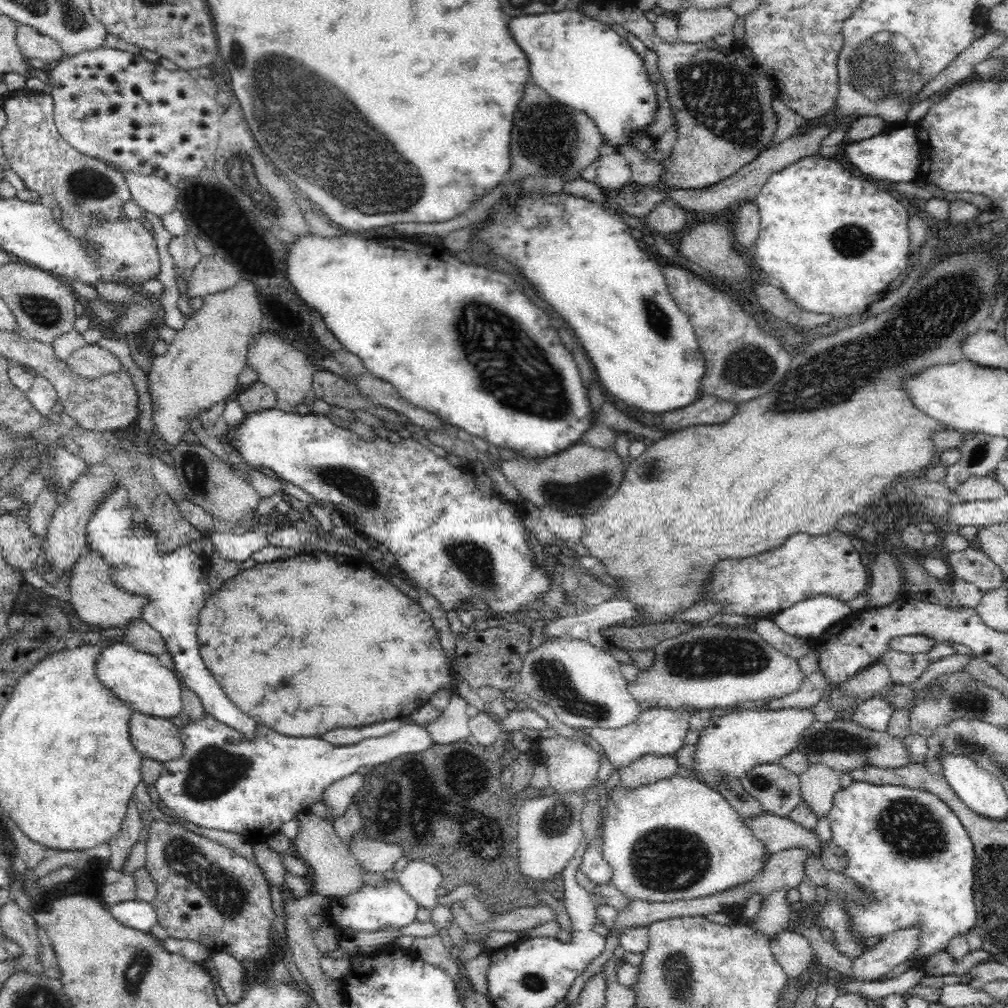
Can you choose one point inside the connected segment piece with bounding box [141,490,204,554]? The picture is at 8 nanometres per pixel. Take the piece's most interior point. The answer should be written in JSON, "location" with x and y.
{"location":[166,525]}

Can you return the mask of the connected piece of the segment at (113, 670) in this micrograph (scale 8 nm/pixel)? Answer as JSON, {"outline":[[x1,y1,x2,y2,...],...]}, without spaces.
{"outline":[[114,641,108,648,100,650,100,654,95,658,93,670,101,685,121,698,132,711,167,719,182,712,181,681,176,672,162,666,156,655,140,651,128,643,118,644]]}

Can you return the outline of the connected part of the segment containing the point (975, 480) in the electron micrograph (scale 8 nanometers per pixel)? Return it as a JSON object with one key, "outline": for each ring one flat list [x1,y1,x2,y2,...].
{"outline":[[973,476,956,485,956,494,962,502,986,501,1007,494,1004,485,989,476]]}

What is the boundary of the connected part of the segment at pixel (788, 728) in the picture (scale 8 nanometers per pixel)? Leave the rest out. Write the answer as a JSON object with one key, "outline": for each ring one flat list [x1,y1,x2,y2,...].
{"outline":[[799,708,736,709,724,716,712,716,708,725,699,732,691,768,709,786,732,778,740,780,754,766,778,763,780,758,794,751,802,731,814,721,811,709]]}

